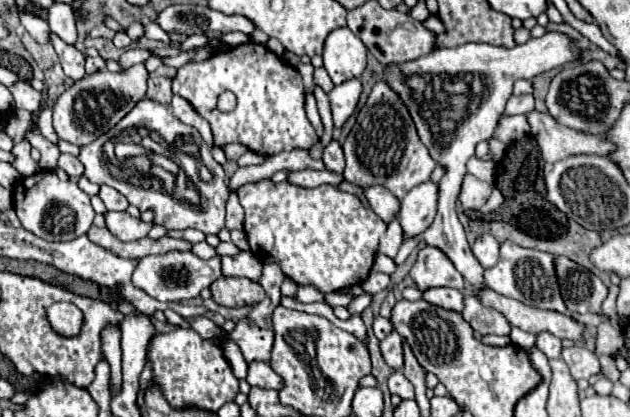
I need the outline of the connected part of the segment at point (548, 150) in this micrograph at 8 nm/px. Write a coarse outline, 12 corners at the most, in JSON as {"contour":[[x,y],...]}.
{"contour":[[549,114],[525,116],[545,162],[609,154],[609,142],[561,126]]}

